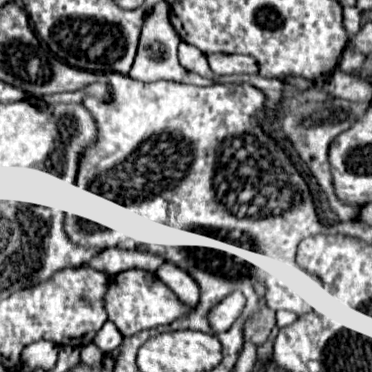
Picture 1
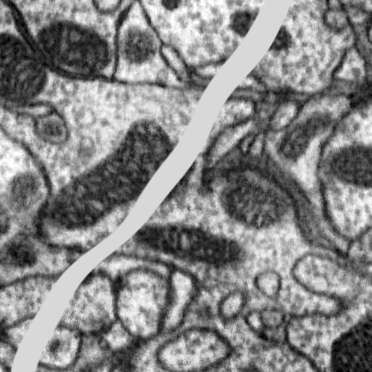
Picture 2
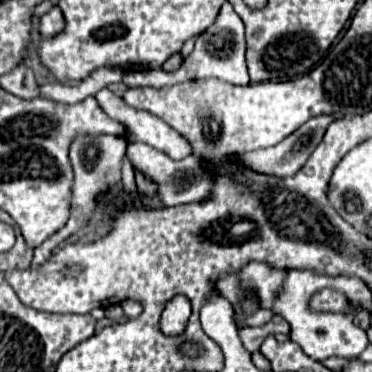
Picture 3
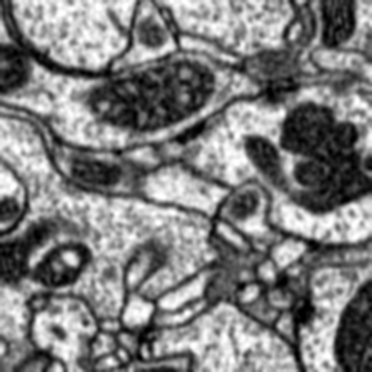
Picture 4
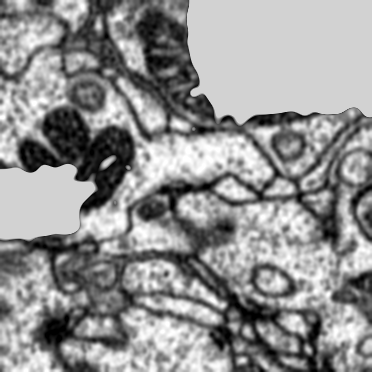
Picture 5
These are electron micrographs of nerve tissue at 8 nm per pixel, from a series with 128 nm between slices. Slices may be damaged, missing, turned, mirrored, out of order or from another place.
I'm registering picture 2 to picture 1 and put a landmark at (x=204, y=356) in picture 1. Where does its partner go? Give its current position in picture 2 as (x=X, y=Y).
(x=218, y=350)

